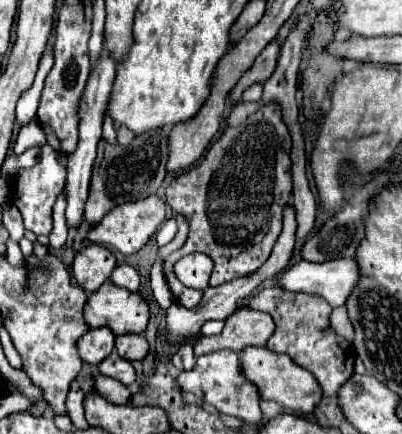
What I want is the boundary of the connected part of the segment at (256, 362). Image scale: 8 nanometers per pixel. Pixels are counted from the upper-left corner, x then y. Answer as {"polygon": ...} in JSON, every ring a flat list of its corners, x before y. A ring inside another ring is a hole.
{"polygon":[[248,347,242,353,242,369,244,375,250,377,258,385,260,397,266,401,276,401,284,409,290,409,294,413,302,415,312,415,314,409,318,407,322,399,322,387,314,379,314,375,302,367,298,367,288,355,274,353,270,349,258,349,258,347]]}

